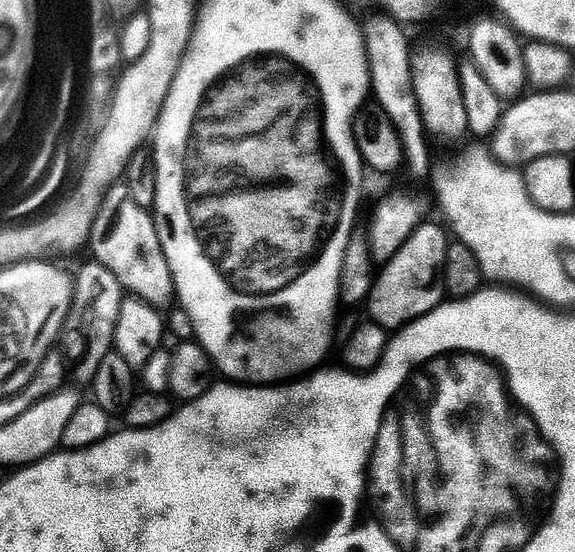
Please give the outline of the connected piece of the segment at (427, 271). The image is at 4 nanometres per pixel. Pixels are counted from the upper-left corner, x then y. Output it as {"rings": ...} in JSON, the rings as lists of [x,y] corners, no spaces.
{"rings":[[[424,223],[416,229],[393,255],[391,261],[378,270],[371,286],[369,306],[370,320],[388,331],[398,331],[410,321],[424,317],[433,311],[444,300],[443,268],[445,267],[445,251],[449,244],[449,233],[442,224]]]}

